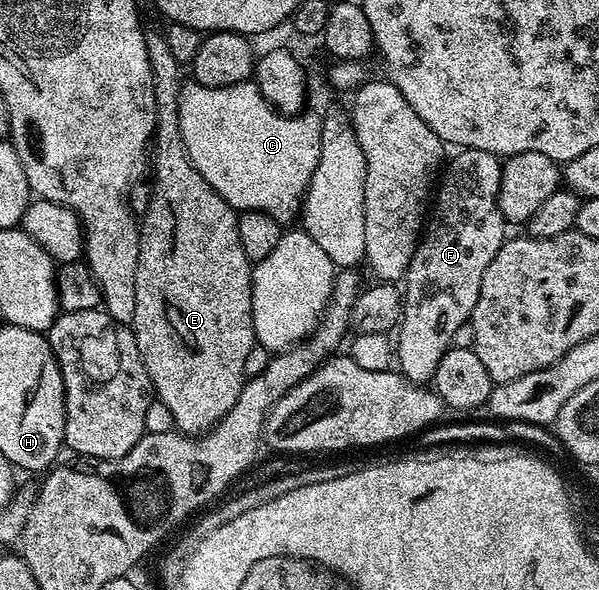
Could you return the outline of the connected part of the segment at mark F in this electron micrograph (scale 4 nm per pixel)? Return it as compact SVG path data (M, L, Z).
M477 148L455 154L439 177L426 231L402 277L402 311L394 336L394 360L401 376L421 386L435 377L438 362L453 347L456 331L471 321L482 290L482 274L486 274L486 266L506 239L506 221L499 202L501 157Z

